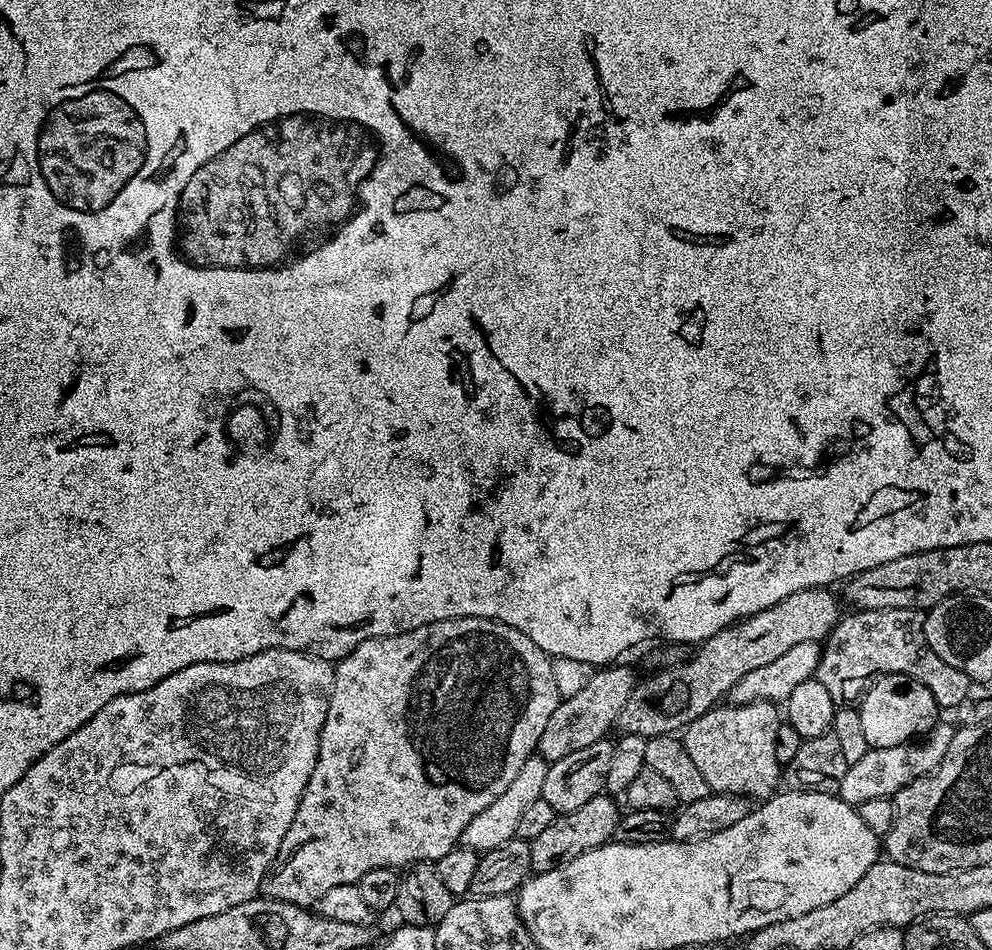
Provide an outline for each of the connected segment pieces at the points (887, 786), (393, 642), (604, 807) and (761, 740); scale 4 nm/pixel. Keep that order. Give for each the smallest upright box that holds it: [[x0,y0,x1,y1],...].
[[838,722,956,806],[260,616,562,908],[531,794,622,872],[683,700,782,798]]

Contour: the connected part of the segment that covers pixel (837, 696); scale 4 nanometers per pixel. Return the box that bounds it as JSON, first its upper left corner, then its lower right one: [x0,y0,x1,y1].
[814,608,973,710]

